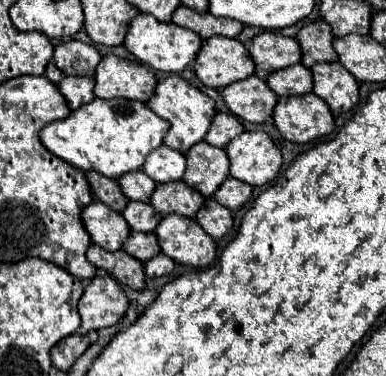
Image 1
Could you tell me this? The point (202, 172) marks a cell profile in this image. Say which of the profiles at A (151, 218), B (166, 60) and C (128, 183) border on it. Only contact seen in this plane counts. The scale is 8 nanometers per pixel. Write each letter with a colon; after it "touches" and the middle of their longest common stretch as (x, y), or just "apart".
A: apart
B: apart
C: apart

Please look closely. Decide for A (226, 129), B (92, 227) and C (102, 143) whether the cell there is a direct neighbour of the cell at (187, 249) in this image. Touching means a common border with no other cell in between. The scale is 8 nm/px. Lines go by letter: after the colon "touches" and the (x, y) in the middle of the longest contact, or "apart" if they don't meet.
A: apart
B: apart
C: apart

